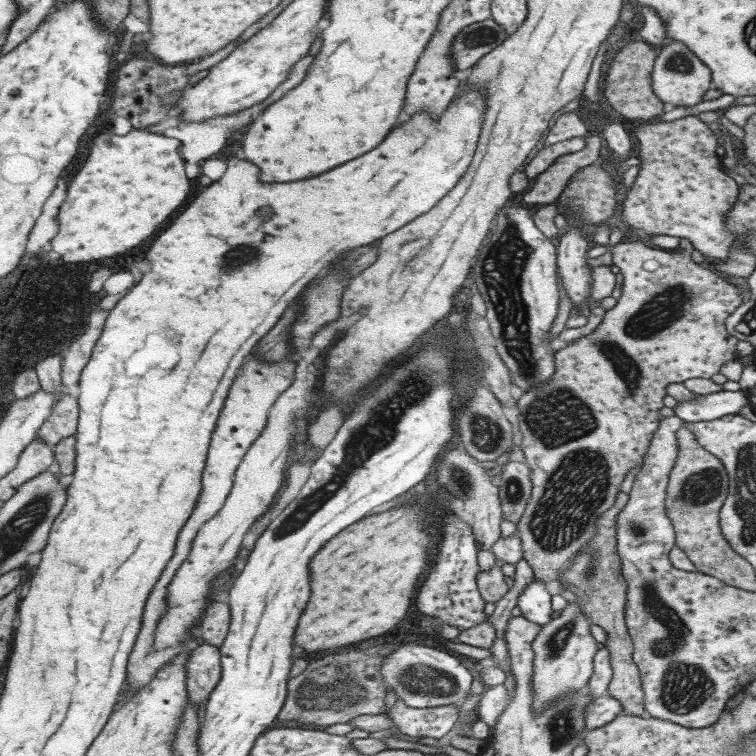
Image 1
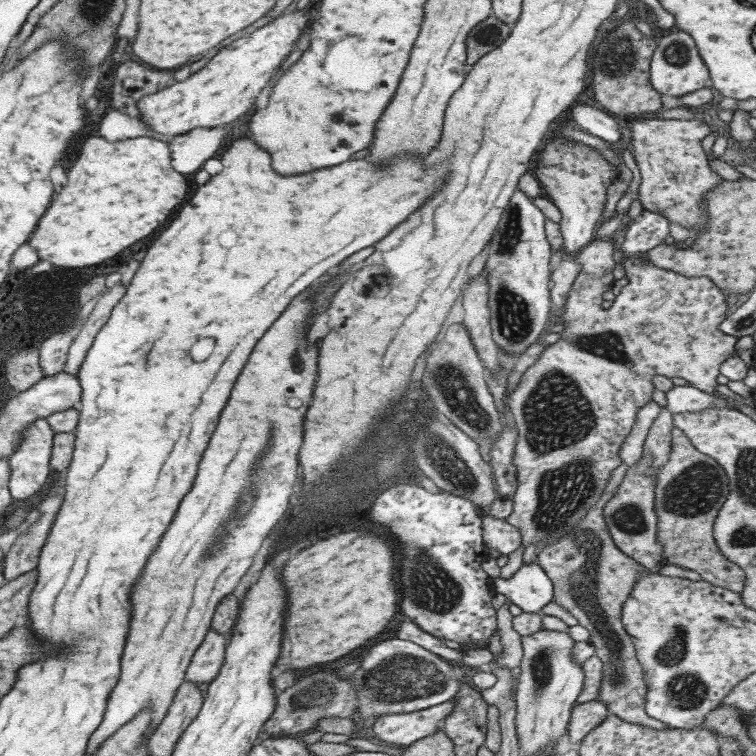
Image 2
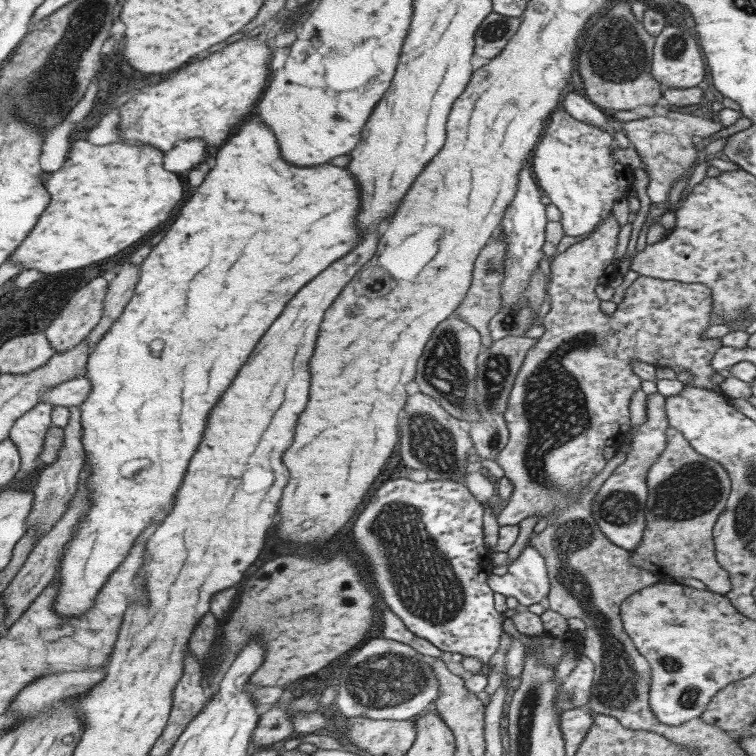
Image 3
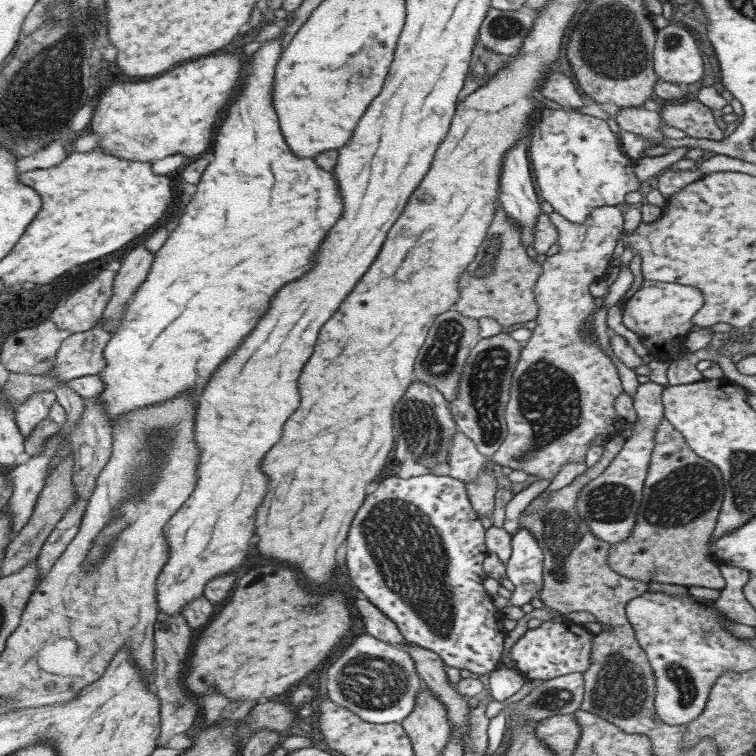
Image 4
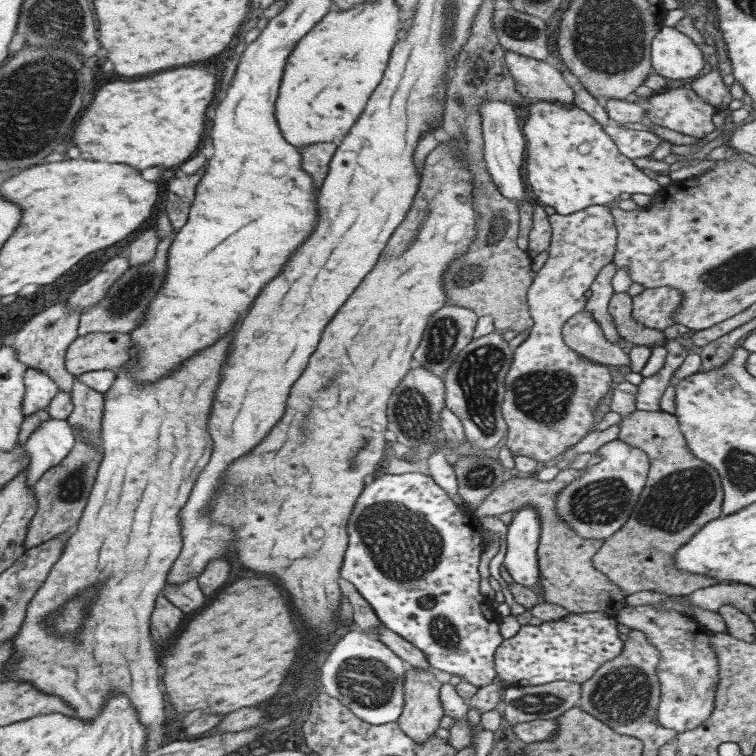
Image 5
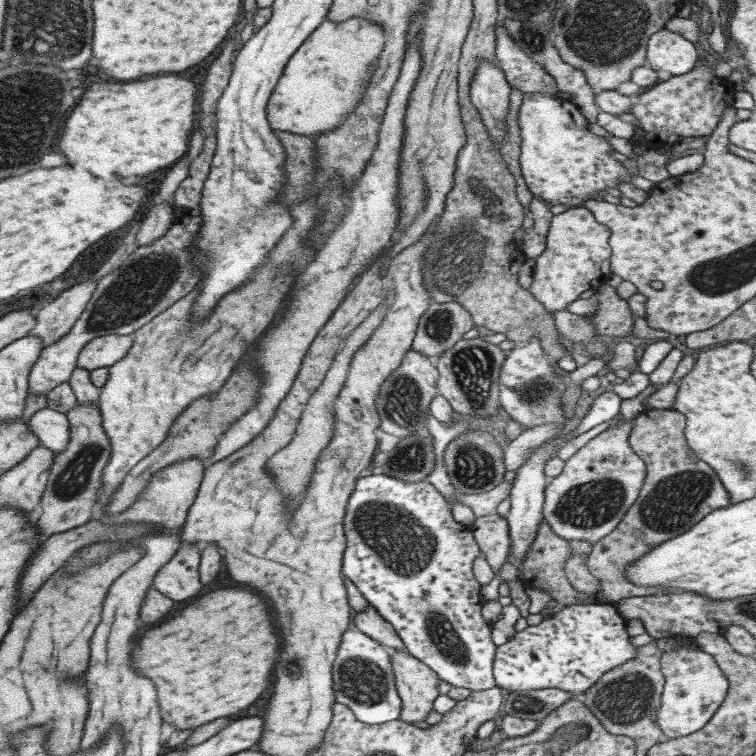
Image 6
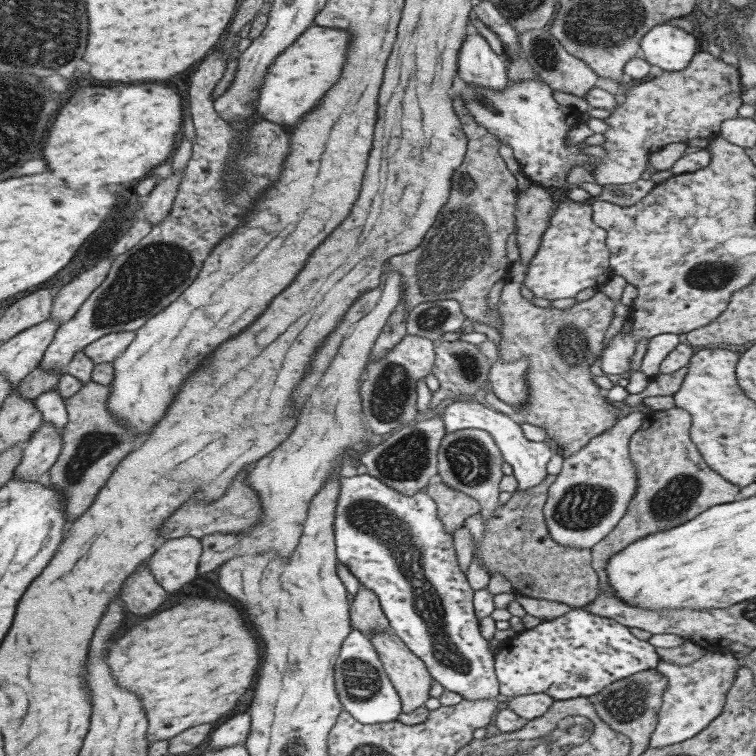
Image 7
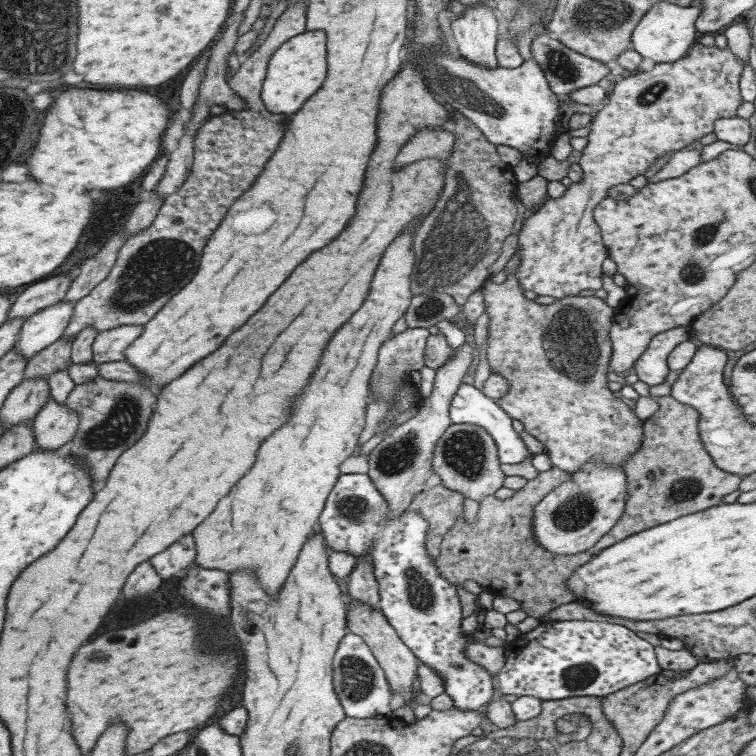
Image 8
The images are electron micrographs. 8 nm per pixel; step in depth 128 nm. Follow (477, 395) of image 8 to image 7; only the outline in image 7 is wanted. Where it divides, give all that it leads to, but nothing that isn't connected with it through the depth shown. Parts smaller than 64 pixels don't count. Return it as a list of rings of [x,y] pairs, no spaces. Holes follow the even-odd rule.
[[[464,399],[457,401],[448,401],[440,408],[441,420],[445,426],[445,432],[455,432],[457,430],[467,429],[481,429],[491,435],[491,439],[497,445],[501,453],[502,461],[512,466],[512,474],[517,481],[517,487],[514,492],[525,492],[527,488],[537,486],[545,476],[545,464],[552,453],[555,452],[556,444],[551,438],[547,441],[533,442],[525,439],[519,425],[517,425],[509,416],[497,412],[485,403],[479,403],[477,400]],[[554,444],[554,448],[551,448]]]

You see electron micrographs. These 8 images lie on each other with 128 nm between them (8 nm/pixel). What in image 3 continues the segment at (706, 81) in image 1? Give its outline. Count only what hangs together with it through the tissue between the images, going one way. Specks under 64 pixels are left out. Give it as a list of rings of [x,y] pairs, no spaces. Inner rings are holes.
[[[667,23],[654,38],[649,72],[653,80],[659,84],[664,84],[667,89],[697,87],[705,76],[705,68],[703,68],[703,62],[701,61],[695,40],[685,30]]]

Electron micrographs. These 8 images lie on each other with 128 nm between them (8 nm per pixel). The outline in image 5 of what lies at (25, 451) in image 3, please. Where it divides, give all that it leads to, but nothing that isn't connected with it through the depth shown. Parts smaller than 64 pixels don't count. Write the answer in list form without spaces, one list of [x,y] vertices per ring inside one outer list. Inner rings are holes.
[[[26,368],[23,373],[24,393],[21,399],[23,417],[45,409],[49,401],[57,394],[57,384],[35,368]]]

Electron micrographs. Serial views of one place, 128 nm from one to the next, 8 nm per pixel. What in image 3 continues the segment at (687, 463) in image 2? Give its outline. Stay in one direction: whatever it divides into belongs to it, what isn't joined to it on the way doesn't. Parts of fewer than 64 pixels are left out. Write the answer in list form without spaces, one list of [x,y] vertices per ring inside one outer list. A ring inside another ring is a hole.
[[[668,426],[665,431],[665,448],[648,468],[646,487],[645,530],[637,549],[630,552],[632,564],[659,577],[695,578],[705,589],[727,595],[731,591],[731,582],[727,572],[716,562],[712,541],[713,525],[717,515],[725,508],[730,488],[729,477],[724,468],[697,454],[679,431]]]

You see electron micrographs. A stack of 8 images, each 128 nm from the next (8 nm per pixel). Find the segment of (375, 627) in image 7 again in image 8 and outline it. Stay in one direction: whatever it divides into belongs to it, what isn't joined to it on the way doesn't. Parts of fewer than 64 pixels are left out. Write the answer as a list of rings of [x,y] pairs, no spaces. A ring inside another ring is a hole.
[[[368,553],[357,559],[356,566],[349,573],[347,594],[351,600],[357,600],[372,610],[379,608],[378,587],[373,577]]]

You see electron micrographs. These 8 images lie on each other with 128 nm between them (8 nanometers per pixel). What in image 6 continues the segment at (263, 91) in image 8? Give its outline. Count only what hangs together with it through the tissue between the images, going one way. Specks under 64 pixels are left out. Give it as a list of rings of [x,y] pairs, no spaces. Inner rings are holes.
[[[355,17],[343,22],[323,21],[301,44],[285,63],[281,77],[267,102],[266,115],[269,126],[275,132],[297,134],[305,137],[319,137],[321,134],[336,130],[345,118],[362,100],[362,92],[374,70],[373,62],[377,60],[383,48],[383,29],[379,23],[369,19]]]

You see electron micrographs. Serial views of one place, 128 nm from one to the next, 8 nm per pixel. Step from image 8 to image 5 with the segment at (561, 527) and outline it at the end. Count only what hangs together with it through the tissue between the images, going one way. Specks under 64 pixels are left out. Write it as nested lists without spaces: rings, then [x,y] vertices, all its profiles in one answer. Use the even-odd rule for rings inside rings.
[[[619,440],[603,444],[594,454],[599,455],[599,462],[585,466],[585,472],[557,494],[555,511],[579,537],[603,540],[615,534],[629,518],[646,481],[648,458],[643,450]]]

